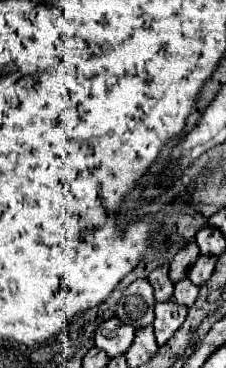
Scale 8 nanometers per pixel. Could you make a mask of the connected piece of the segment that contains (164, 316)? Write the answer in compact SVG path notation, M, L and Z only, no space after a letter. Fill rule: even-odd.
M163 302L163 304L155 304L155 338L157 344L163 346L165 342L169 342L169 338L177 332L177 328L181 328L181 324L187 318L187 308L185 306L177 306L175 302Z

